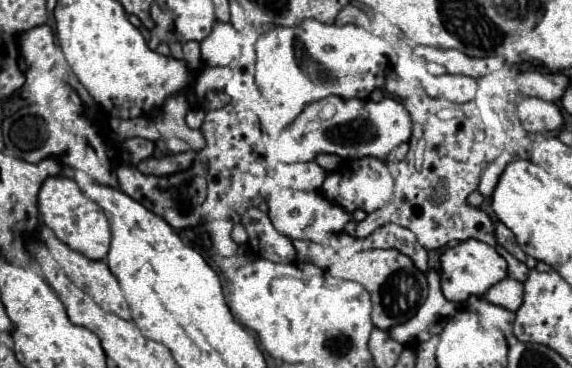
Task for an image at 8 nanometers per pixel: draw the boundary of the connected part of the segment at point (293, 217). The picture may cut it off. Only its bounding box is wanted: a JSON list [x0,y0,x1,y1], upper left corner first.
[267,188,355,240]

